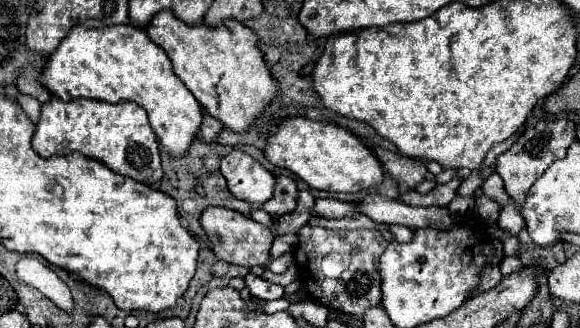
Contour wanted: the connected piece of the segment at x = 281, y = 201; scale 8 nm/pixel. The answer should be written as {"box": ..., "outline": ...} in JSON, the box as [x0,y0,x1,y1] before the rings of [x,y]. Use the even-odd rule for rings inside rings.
{"box":[263,176,299,216],"outline":[[[281,176],[277,178],[277,184],[275,184],[275,196],[263,204],[263,210],[273,216],[289,214],[295,210],[297,198],[299,198],[299,190],[295,180],[289,176]]]}

